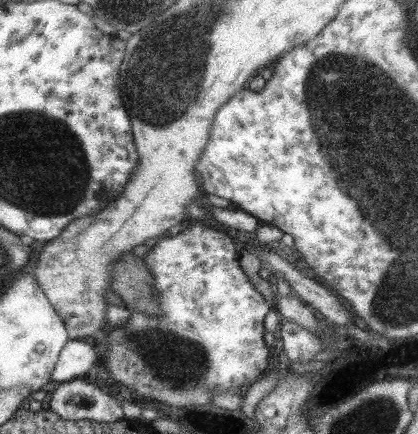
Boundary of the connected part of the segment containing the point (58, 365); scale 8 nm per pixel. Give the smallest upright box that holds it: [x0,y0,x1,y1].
[50,339,96,383]

